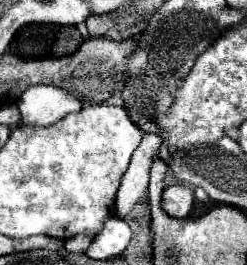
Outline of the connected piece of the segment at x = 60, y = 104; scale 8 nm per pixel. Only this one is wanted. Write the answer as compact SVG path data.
M36 84L26 88L16 104L22 122L32 126L50 126L66 114L78 112L82 108L74 96L52 84Z

